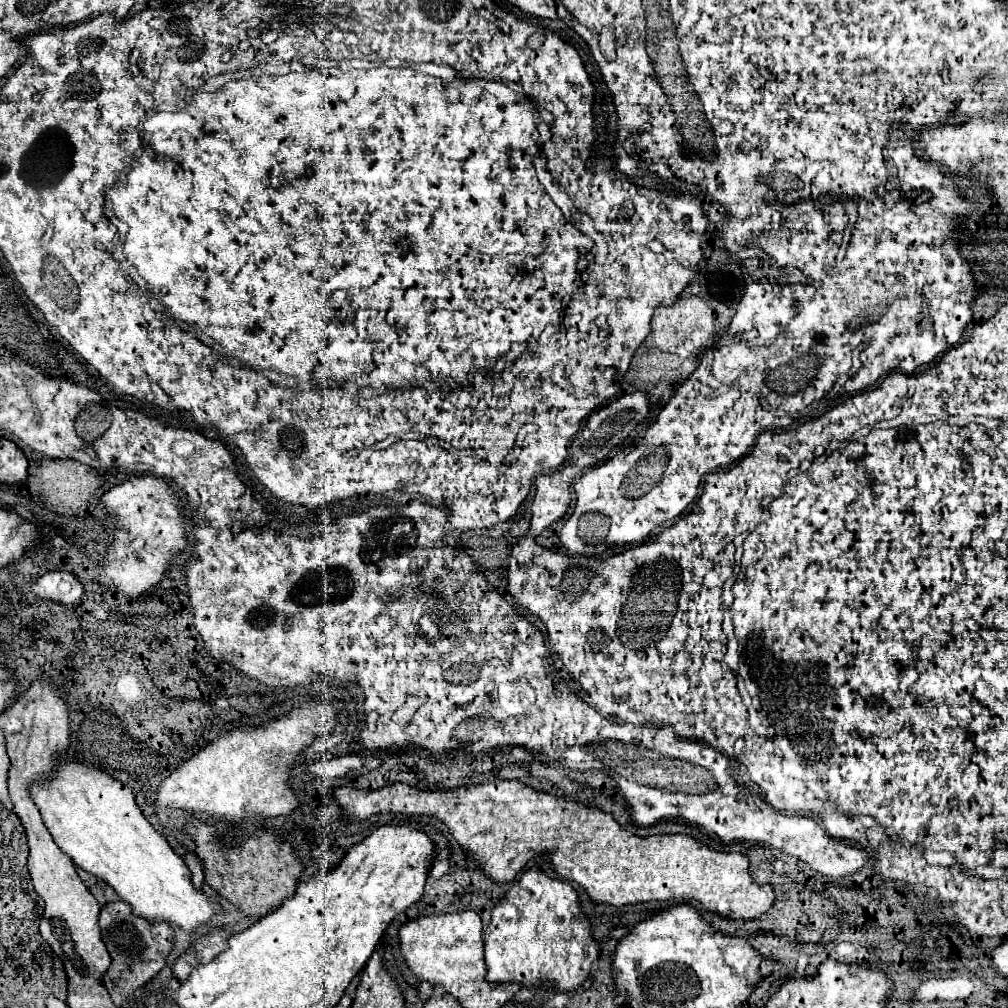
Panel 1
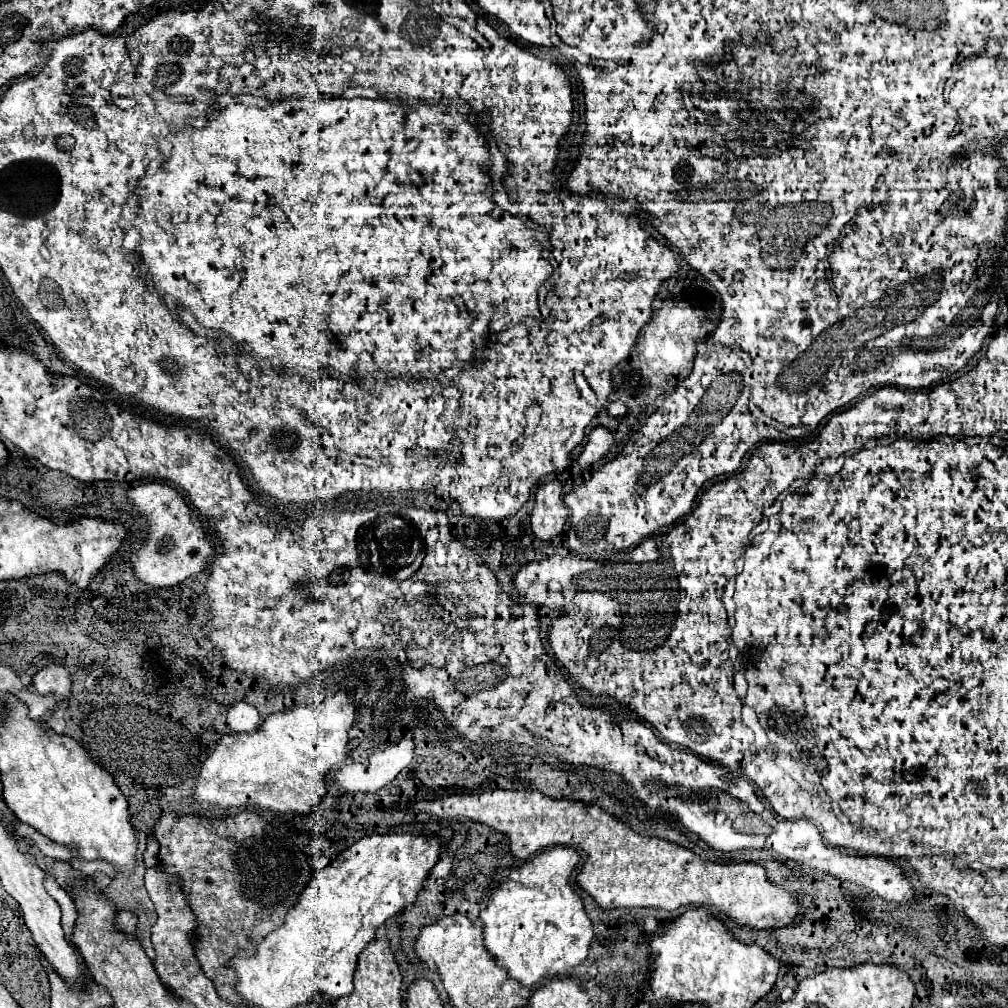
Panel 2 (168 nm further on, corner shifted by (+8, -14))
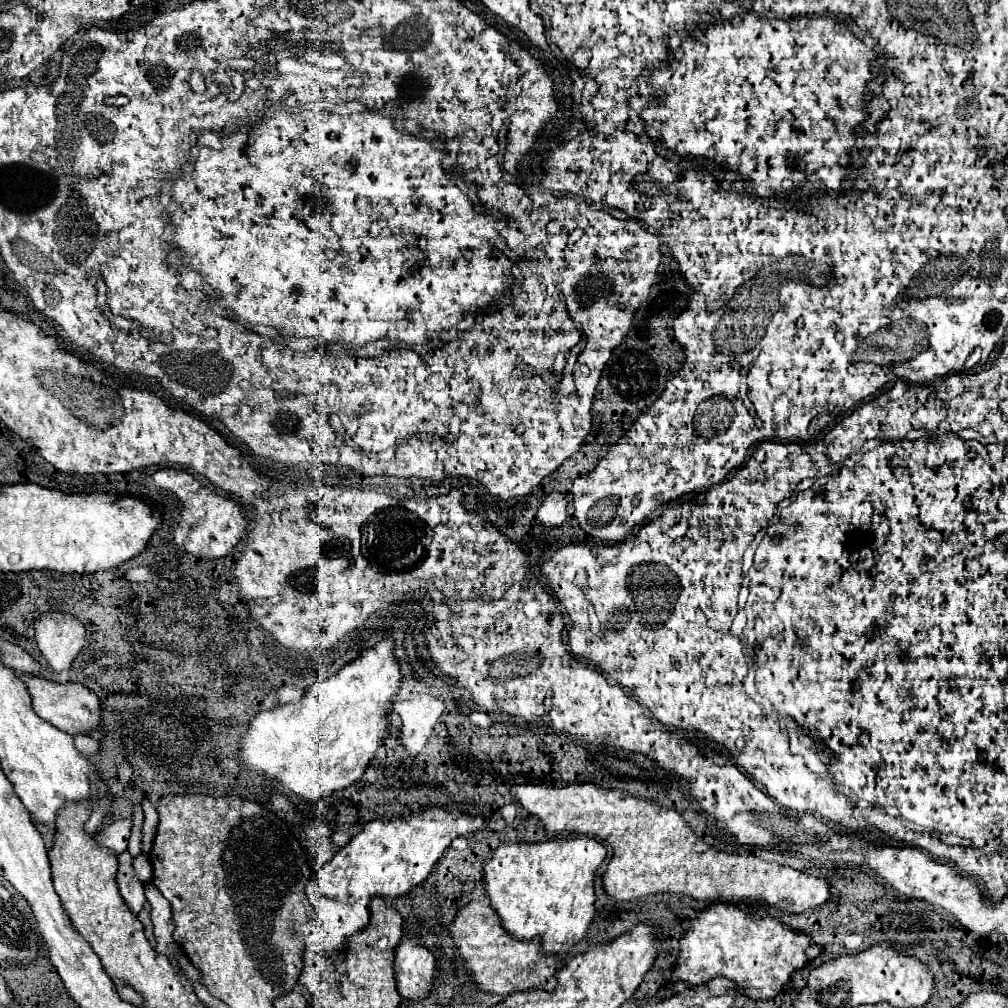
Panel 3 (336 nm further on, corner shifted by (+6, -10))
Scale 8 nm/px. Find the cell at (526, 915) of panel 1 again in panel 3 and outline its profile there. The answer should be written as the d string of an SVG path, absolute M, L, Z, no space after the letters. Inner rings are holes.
M590 836L506 844L484 862L484 888L508 934L522 940L542 936L546 954L568 954L596 916L594 874L606 854L604 844Z

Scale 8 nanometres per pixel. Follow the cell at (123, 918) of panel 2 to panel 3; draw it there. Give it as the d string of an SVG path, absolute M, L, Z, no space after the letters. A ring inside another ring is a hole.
M122 852L118 856L118 862L120 862L120 868L118 868L118 888L120 888L120 894L124 896L124 900L130 906L130 910L134 914L138 914L142 910L142 906L146 904L144 884L134 874L132 856L128 852Z

